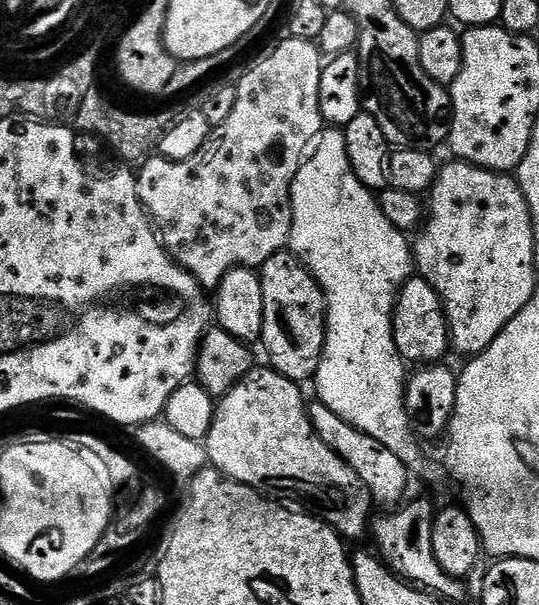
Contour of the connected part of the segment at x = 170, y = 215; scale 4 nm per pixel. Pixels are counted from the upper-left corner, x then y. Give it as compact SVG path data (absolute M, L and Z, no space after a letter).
M291 36L285 39L238 78L238 100L234 100L229 118L212 127L206 144L190 160L171 162L168 158L152 156L138 170L140 203L151 218L160 243L208 292L215 291L232 270L258 268L288 246L292 231L292 185L300 163L326 126L318 104L320 47L316 42Z

